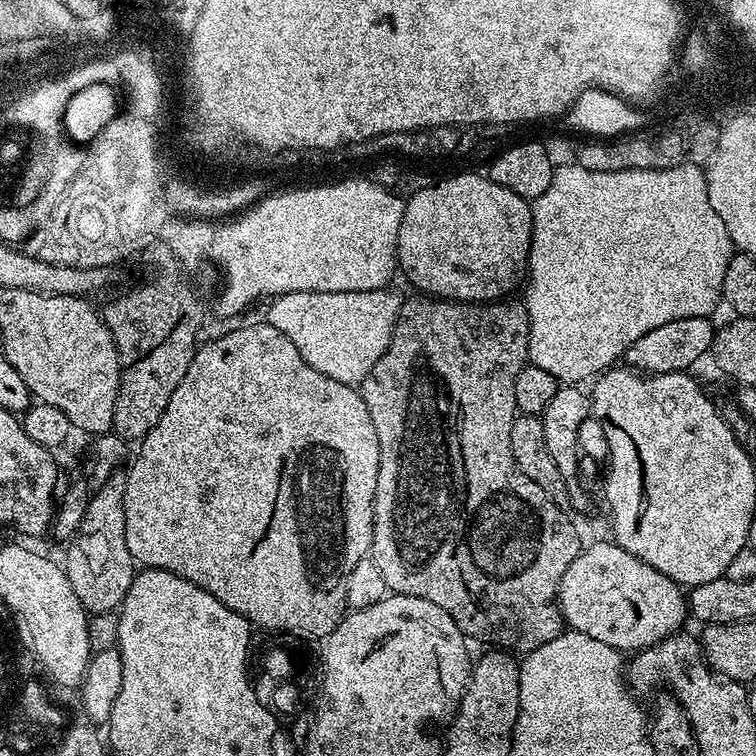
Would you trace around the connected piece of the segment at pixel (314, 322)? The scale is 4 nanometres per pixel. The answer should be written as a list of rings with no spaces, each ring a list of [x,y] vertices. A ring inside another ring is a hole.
[[[382,287],[369,292],[287,292],[269,303],[266,322],[282,330],[318,374],[356,386],[390,346],[402,296],[388,291]]]

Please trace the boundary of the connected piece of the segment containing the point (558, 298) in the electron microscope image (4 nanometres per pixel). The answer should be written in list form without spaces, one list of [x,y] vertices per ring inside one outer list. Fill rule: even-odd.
[[[569,162],[555,169],[550,178],[550,186],[546,186],[544,191],[537,200],[532,204],[532,245],[530,246],[530,254],[528,255],[528,270],[526,273],[526,285],[528,284],[528,297],[526,303],[528,306],[528,317],[532,325],[530,326],[530,342],[528,343],[528,358],[531,364],[541,367],[542,370],[549,371],[554,374],[554,378],[561,385],[576,386],[580,380],[591,381],[593,378],[599,377],[608,371],[623,357],[624,351],[628,349],[634,342],[638,342],[638,338],[642,338],[642,334],[650,334],[650,330],[654,330],[657,326],[666,326],[666,322],[674,322],[678,318],[694,318],[695,316],[713,315],[712,311],[716,308],[716,303],[721,303],[724,294],[724,279],[726,278],[726,270],[730,266],[734,255],[732,239],[726,230],[726,226],[722,222],[722,218],[718,218],[718,214],[714,210],[714,206],[710,206],[710,194],[708,193],[708,178],[703,167],[691,164],[689,162],[681,162],[675,164],[672,168],[635,168],[634,170],[614,170],[613,172],[603,172],[602,170],[586,170],[580,164]]]

